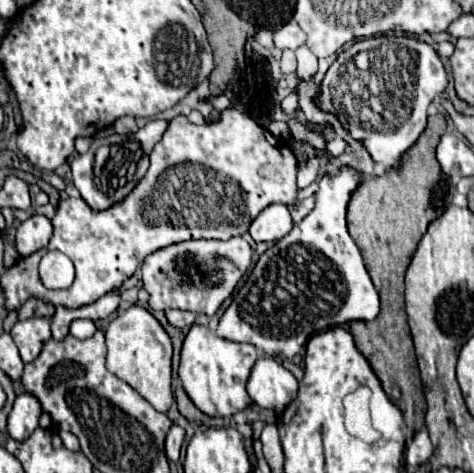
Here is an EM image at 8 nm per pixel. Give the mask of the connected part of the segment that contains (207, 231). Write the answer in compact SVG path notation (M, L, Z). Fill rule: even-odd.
M226 109L222 111L218 123L206 123L206 125L194 125L186 119L186 115L176 115L174 119L170 119L168 129L164 131L162 139L156 143L154 151L150 153L150 167L144 179L120 203L104 211L94 211L88 207L84 199L68 197L66 201L60 201L58 211L52 219L54 235L48 247L40 249L30 257L20 259L12 269L8 269L2 275L6 307L20 309L20 305L34 295L42 297L52 305L82 307L94 303L112 289L118 289L128 277L136 273L138 265L146 255L162 247L188 239L230 239L236 235L244 235L250 223L258 217L258 213L264 207L272 203L294 205L296 189L298 189L296 169L298 169L298 161L294 153L288 149L288 145L282 139L276 139L270 131L260 127L252 117L248 117L238 109ZM144 199L148 199L148 219L144 215L144 205L146 205ZM52 249L58 249L64 255L68 255L76 267L76 279L68 289L46 289L40 281L38 263L42 255Z

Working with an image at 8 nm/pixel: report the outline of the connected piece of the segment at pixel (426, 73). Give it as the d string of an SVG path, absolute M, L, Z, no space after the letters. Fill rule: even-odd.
M380 35L348 47L328 69L318 105L338 115L350 135L366 145L372 159L392 169L426 127L428 105L448 85L438 51L414 37Z

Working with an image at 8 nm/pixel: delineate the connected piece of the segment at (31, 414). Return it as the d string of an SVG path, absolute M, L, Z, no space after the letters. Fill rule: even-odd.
M28 393L16 397L14 407L8 415L8 425L6 431L14 441L24 441L32 435L32 431L38 427L38 419L40 419L40 405L36 397L30 397Z

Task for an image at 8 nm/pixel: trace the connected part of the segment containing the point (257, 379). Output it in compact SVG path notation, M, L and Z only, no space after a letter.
M260 357L246 383L250 399L264 407L282 413L298 393L298 381L272 357Z

